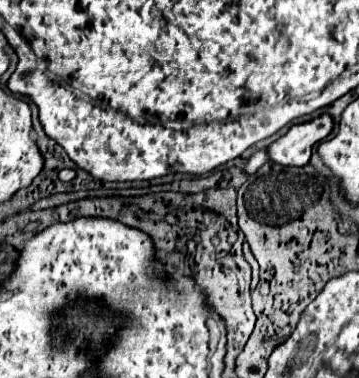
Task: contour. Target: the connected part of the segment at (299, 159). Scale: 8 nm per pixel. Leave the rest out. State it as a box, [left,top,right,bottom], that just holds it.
[267,114,333,166]

